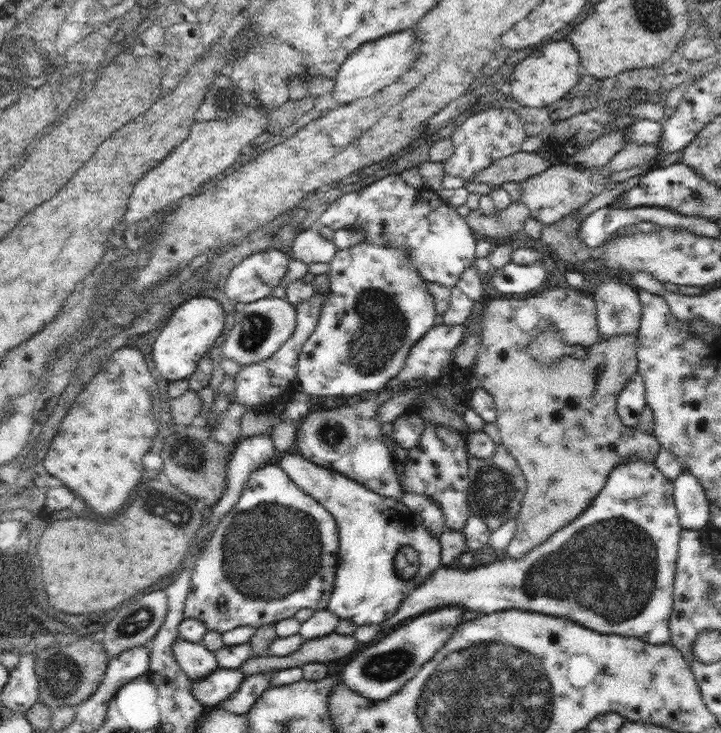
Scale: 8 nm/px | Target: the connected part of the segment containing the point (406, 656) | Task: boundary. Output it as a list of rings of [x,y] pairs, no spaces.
[[[446,606],[434,614],[424,614],[416,620],[403,622],[376,644],[366,646],[346,664],[341,675],[343,683],[373,701],[387,699],[410,681],[422,665],[432,660],[436,651],[452,636],[456,625],[464,620],[466,610],[464,606]]]

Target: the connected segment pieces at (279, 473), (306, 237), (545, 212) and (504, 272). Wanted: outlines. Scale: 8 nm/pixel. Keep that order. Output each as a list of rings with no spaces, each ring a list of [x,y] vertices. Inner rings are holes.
[[[268,463],[259,470],[251,472],[246,485],[244,485],[239,502],[224,516],[218,523],[218,526],[210,534],[210,538],[202,545],[194,569],[190,573],[190,587],[186,603],[184,603],[185,618],[192,617],[196,620],[204,622],[207,630],[216,630],[216,632],[225,633],[236,626],[252,626],[258,628],[264,624],[275,624],[285,618],[294,617],[294,614],[300,608],[312,608],[312,610],[326,609],[330,600],[333,583],[336,577],[338,567],[338,552],[339,552],[339,534],[336,526],[336,519],[330,514],[324,506],[321,506],[312,496],[309,496],[295,482],[281,470],[278,464]]]
[[[317,226],[300,229],[294,236],[292,258],[307,265],[318,262],[329,264],[338,251],[334,241],[320,233]]]
[[[560,161],[551,165],[546,171],[526,178],[520,183],[522,188],[520,199],[526,203],[532,218],[536,218],[544,225],[549,225],[558,222],[566,214],[578,211],[593,196],[602,194],[603,190],[612,190],[616,183],[608,182],[610,176],[612,171],[608,165],[578,170]]]
[[[513,261],[494,272],[490,283],[490,292],[500,294],[528,294],[542,288],[548,272],[546,264],[538,262],[532,265],[518,265]]]

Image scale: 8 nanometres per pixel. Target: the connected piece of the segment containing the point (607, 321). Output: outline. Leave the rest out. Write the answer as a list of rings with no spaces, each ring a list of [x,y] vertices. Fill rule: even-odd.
[[[610,278],[610,282],[602,284],[594,292],[593,300],[596,302],[596,318],[600,334],[604,334],[606,338],[612,338],[620,334],[637,332],[641,321],[641,302],[638,291],[620,282],[619,278]]]

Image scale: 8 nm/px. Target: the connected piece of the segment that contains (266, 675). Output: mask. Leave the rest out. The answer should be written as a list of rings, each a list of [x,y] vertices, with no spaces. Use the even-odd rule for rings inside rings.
[[[276,671],[256,673],[245,677],[244,682],[228,700],[218,702],[214,707],[220,709],[228,709],[236,714],[246,715],[250,708],[256,704],[260,694],[270,687],[270,680]]]

